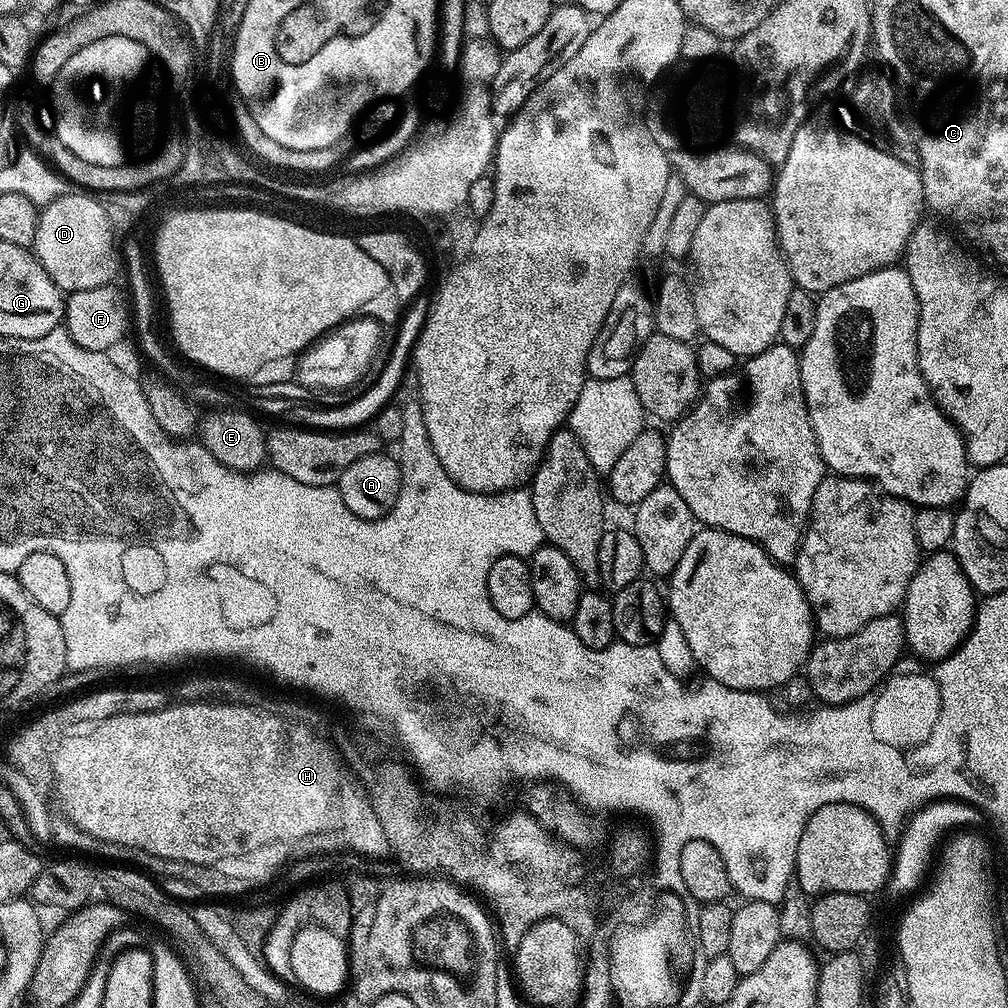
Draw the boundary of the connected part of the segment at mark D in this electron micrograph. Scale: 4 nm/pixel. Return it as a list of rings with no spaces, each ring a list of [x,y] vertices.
[[[59,195],[55,200],[43,205],[34,245],[36,259],[64,294],[113,283],[117,279],[116,256],[118,260],[118,242],[116,246],[112,220],[108,217],[109,209],[103,204],[104,209],[96,201],[99,199],[91,195],[68,195]]]

